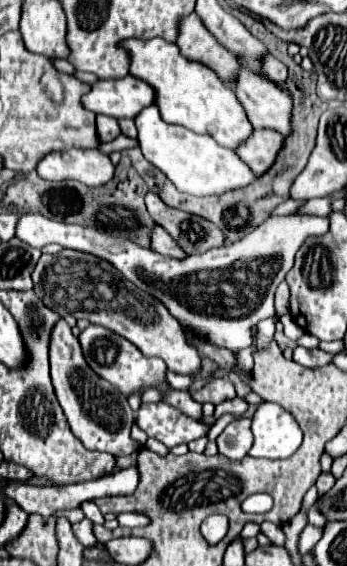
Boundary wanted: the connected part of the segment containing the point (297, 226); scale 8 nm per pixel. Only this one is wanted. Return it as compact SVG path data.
M40 213L20 215L16 223L16 237L36 249L42 249L48 243L58 243L66 249L106 259L138 289L162 301L184 329L194 329L214 345L240 351L252 343L250 327L254 327L260 319L274 315L274 291L292 269L296 251L302 247L306 237L324 235L328 229L328 215L274 215L244 239L200 255L188 255L182 261L144 249L130 239L112 237L92 227L54 221Z

